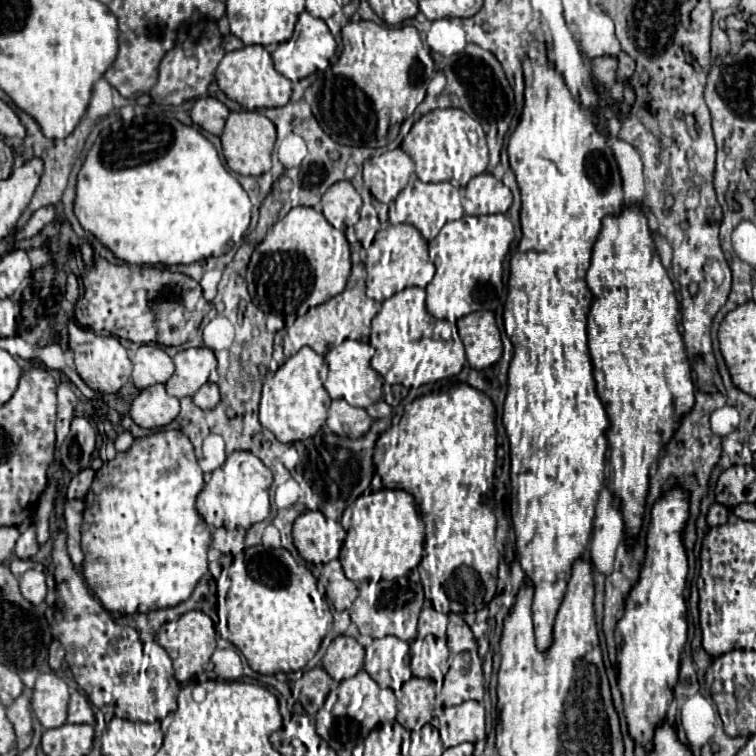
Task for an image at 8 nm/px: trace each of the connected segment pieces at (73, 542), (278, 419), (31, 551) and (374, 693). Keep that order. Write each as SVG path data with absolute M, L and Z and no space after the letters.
M74 500L64 504L64 516L66 516L66 532L68 532L68 554L72 558L74 568L80 572L82 570L82 562L84 562L84 554L80 550L80 524L82 524L82 510L84 510L84 502L82 500Z
M304 346L294 356L290 356L272 378L264 382L262 400L260 400L260 424L274 432L280 442L298 442L312 438L322 424L326 422L330 396L322 386L320 368L324 364L324 356L318 356L312 348Z
M30 526L24 534L20 534L18 542L16 542L16 548L14 548L14 554L18 558L32 558L36 552L38 552L38 542L36 542L36 526Z
M358 672L358 676L352 676L344 682L340 682L340 700L346 700L346 716L338 716L338 718L318 718L318 732L320 736L334 748L354 748L354 744L358 744L358 740L366 738L366 732L370 732L370 728L382 724L382 722L394 722L396 718L396 696L392 690L384 690L380 688L370 676L368 672Z

